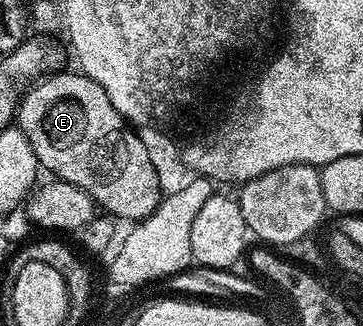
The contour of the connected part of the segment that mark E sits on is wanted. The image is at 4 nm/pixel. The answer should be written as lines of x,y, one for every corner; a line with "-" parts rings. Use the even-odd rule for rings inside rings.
66,71
53,73
37,81
23,93
17,103
17,126
30,140
35,158
40,162
43,171
49,171
52,173
49,175
59,181
82,188
105,213
117,219
130,220
129,222
142,221
157,209
162,199
158,176
146,146
139,133
114,108
100,84
90,80
82,72

